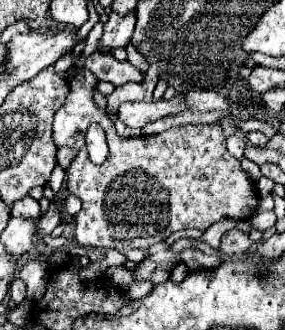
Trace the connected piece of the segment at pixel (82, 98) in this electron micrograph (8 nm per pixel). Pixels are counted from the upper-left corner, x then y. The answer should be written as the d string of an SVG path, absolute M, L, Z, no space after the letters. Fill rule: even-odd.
M79 69L69 77L71 97L67 97L67 105L59 109L53 121L53 139L57 145L67 145L77 149L77 157L67 169L67 189L83 201L81 211L75 215L75 241L85 247L99 249L117 249L125 253L127 249L145 249L153 243L165 241L173 231L179 229L199 229L207 231L213 223L223 217L247 219L255 213L259 203L259 195L255 183L243 173L239 159L235 159L225 145L223 127L217 123L211 125L181 125L167 129L159 135L141 135L123 139L115 133L115 125L109 115L93 103L93 87L97 79L89 69ZM91 123L99 123L107 133L109 157L103 165L93 165L87 157L85 149L85 131Z

